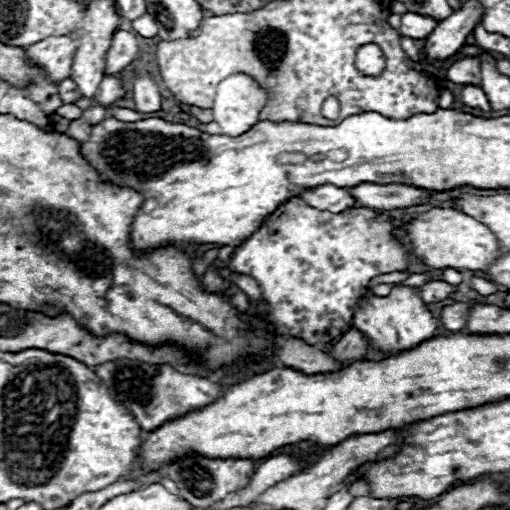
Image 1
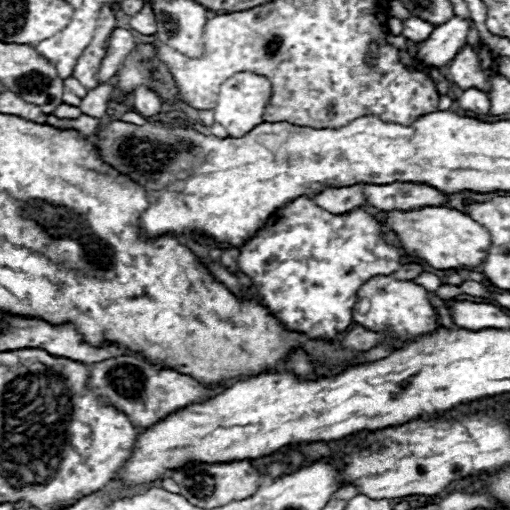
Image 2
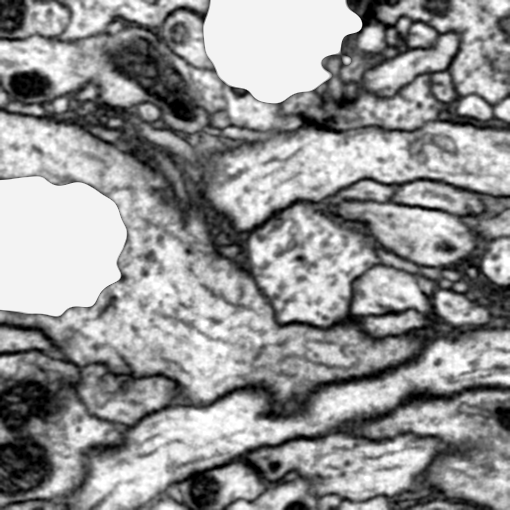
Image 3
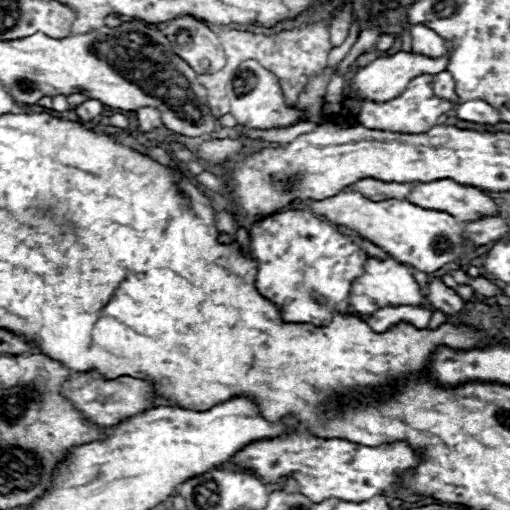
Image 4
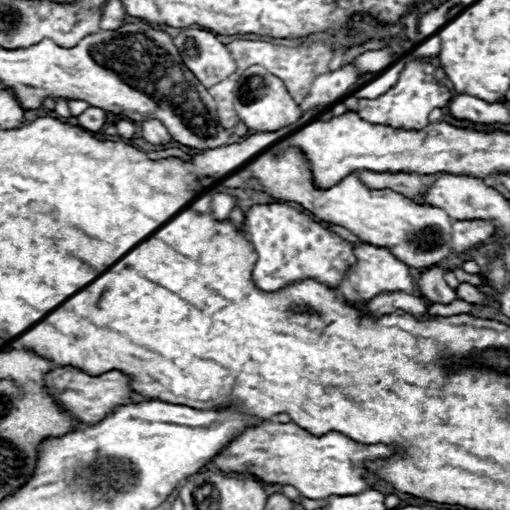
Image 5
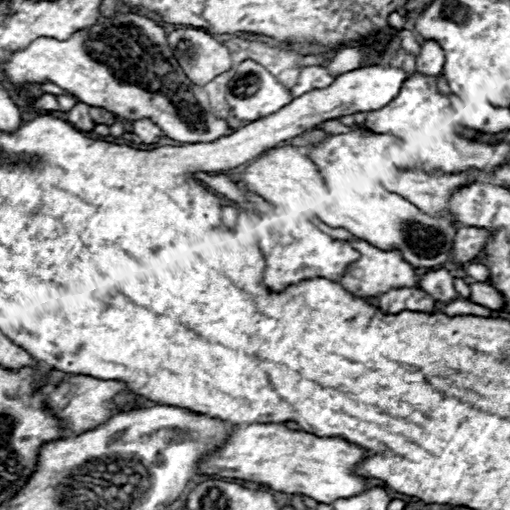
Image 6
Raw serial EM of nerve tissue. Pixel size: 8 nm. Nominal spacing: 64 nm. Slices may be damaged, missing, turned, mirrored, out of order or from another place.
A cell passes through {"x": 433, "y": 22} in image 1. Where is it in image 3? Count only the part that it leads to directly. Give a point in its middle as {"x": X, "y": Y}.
{"x": 420, "y": 35}

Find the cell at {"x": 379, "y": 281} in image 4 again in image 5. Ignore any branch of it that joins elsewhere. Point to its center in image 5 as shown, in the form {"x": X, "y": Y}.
{"x": 377, "y": 271}

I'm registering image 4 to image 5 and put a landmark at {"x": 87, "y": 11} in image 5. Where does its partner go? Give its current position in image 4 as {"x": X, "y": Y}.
{"x": 82, "y": 4}

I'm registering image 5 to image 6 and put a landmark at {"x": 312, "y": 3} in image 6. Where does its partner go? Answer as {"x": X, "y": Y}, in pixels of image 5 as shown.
{"x": 321, "y": 8}

